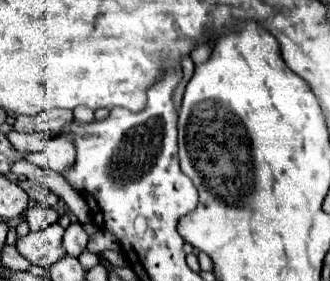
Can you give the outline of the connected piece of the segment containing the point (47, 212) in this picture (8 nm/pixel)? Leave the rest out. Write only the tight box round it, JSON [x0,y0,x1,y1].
[25,206,59,232]

